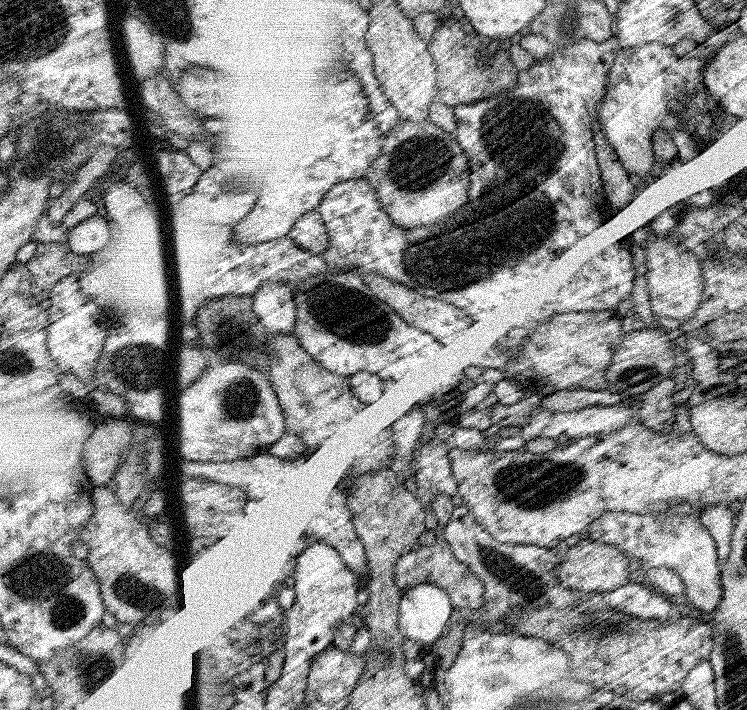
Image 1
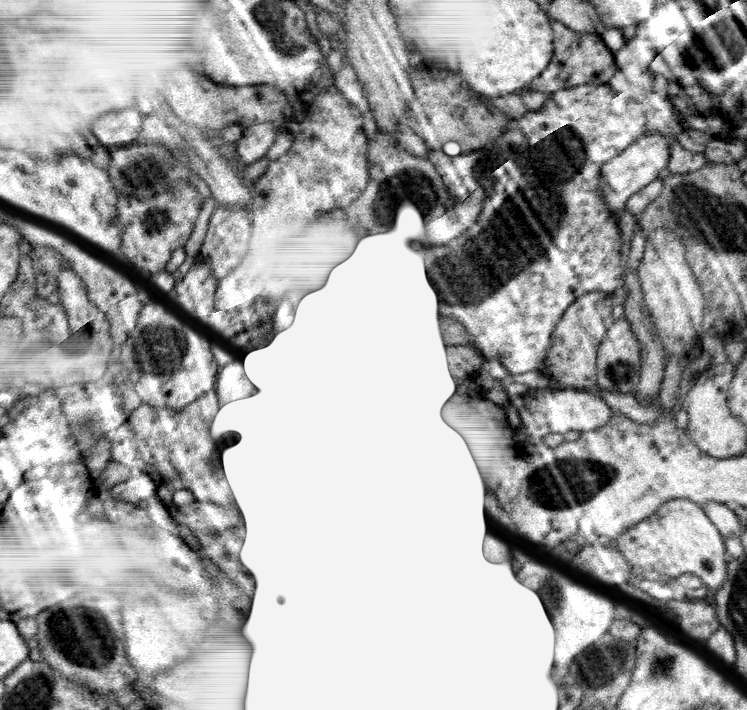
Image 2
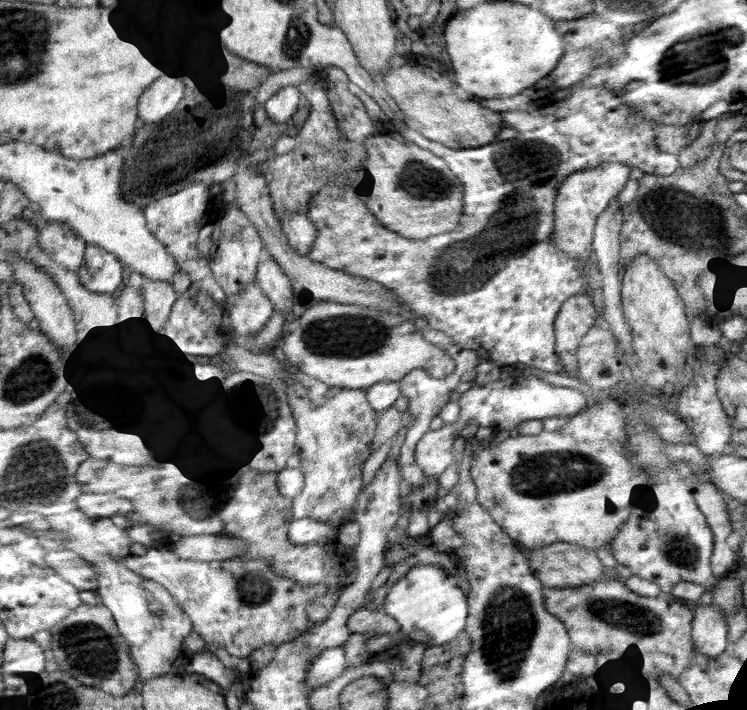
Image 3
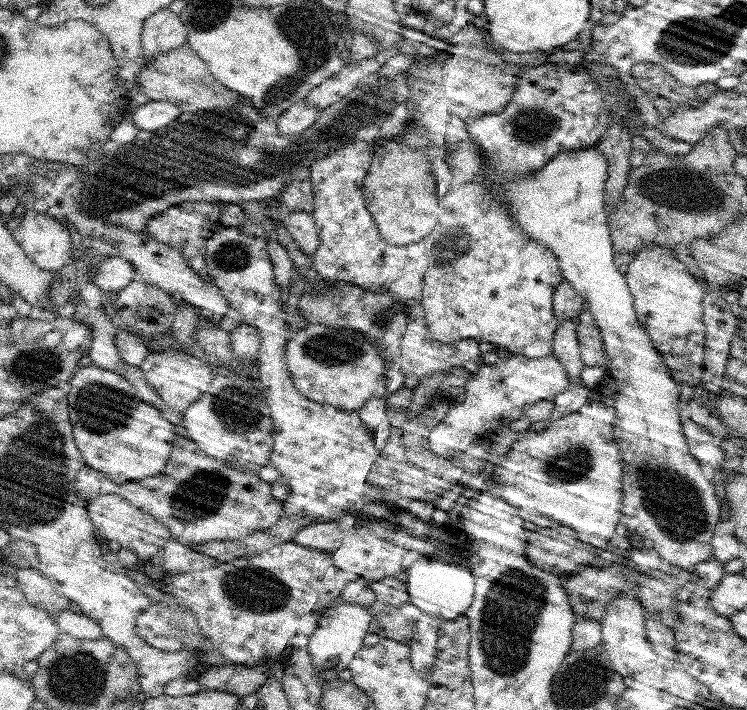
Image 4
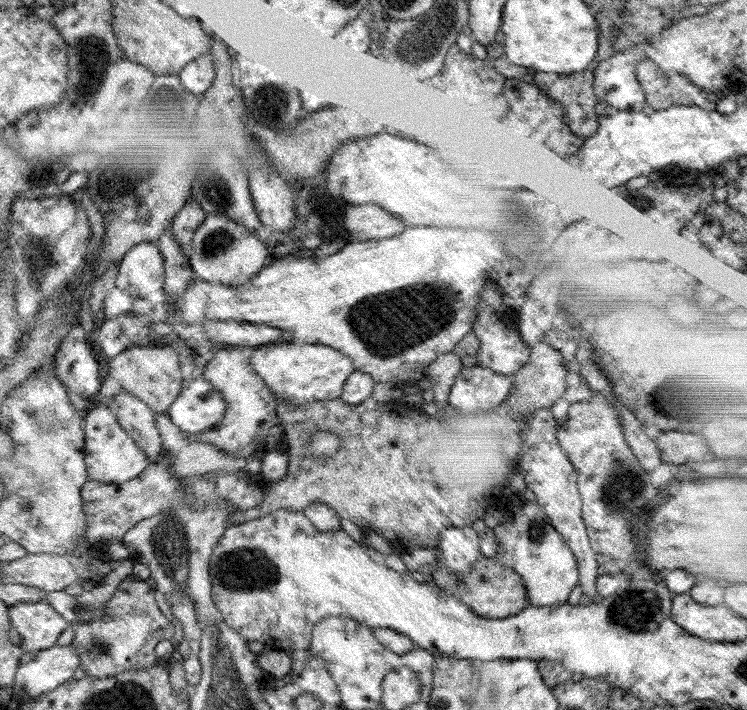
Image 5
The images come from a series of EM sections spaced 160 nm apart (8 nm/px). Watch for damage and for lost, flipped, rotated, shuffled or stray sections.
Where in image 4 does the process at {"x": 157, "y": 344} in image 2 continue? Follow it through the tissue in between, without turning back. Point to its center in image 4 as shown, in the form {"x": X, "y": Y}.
{"x": 121, "y": 436}

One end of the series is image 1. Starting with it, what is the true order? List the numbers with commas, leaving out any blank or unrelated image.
1, 2, 3, 4, 5

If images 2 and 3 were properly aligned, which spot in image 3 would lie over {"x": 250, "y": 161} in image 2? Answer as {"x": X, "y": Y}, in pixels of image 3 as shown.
{"x": 263, "y": 137}

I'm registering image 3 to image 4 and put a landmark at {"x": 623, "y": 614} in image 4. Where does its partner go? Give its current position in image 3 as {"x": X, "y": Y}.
{"x": 612, "y": 636}

